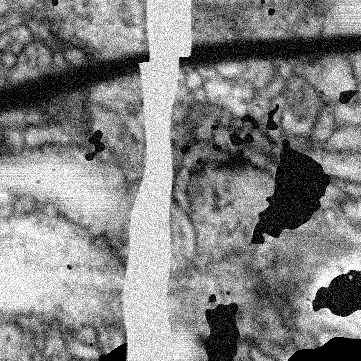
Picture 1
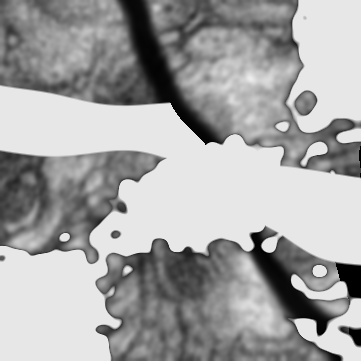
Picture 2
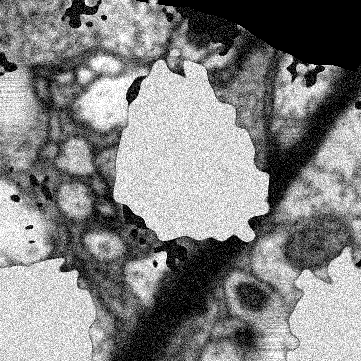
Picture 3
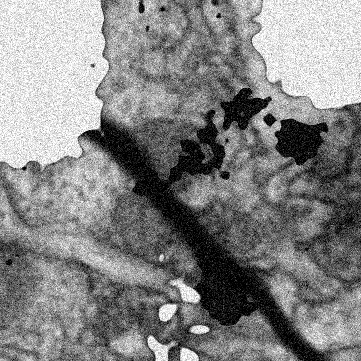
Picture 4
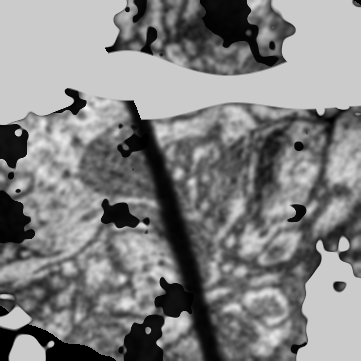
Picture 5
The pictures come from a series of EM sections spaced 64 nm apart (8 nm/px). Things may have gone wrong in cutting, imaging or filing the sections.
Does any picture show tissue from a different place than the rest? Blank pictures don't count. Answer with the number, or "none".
3

